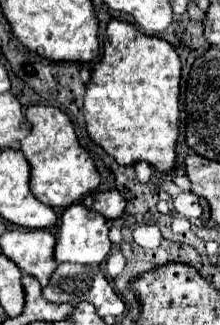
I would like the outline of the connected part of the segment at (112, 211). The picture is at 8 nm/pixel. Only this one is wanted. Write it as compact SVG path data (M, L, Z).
M108 190L108 192L96 192L94 194L94 204L92 210L100 212L108 220L116 220L124 214L126 210L126 200L118 190Z

